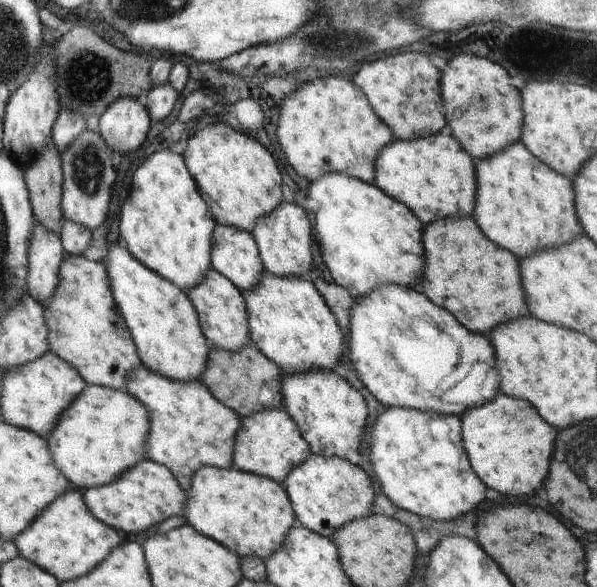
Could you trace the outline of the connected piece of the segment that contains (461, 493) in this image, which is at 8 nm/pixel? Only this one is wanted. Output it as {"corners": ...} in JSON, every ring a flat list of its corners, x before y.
{"corners":[[386,409,384,413,380,413,376,423,372,427,372,433,368,440,370,445,370,461,375,471,375,477,378,479,378,485,380,490,385,493,385,496,396,506,406,511,411,511,413,514,430,518,439,522,452,522,458,518,465,517,466,514,476,513,480,514,478,507,482,505,482,501,486,499,486,488,487,485,474,473,470,460,468,459,466,450,463,446,462,432,461,432,461,417,460,416,433,416,430,417,428,414,424,414,420,410,415,409]]}

